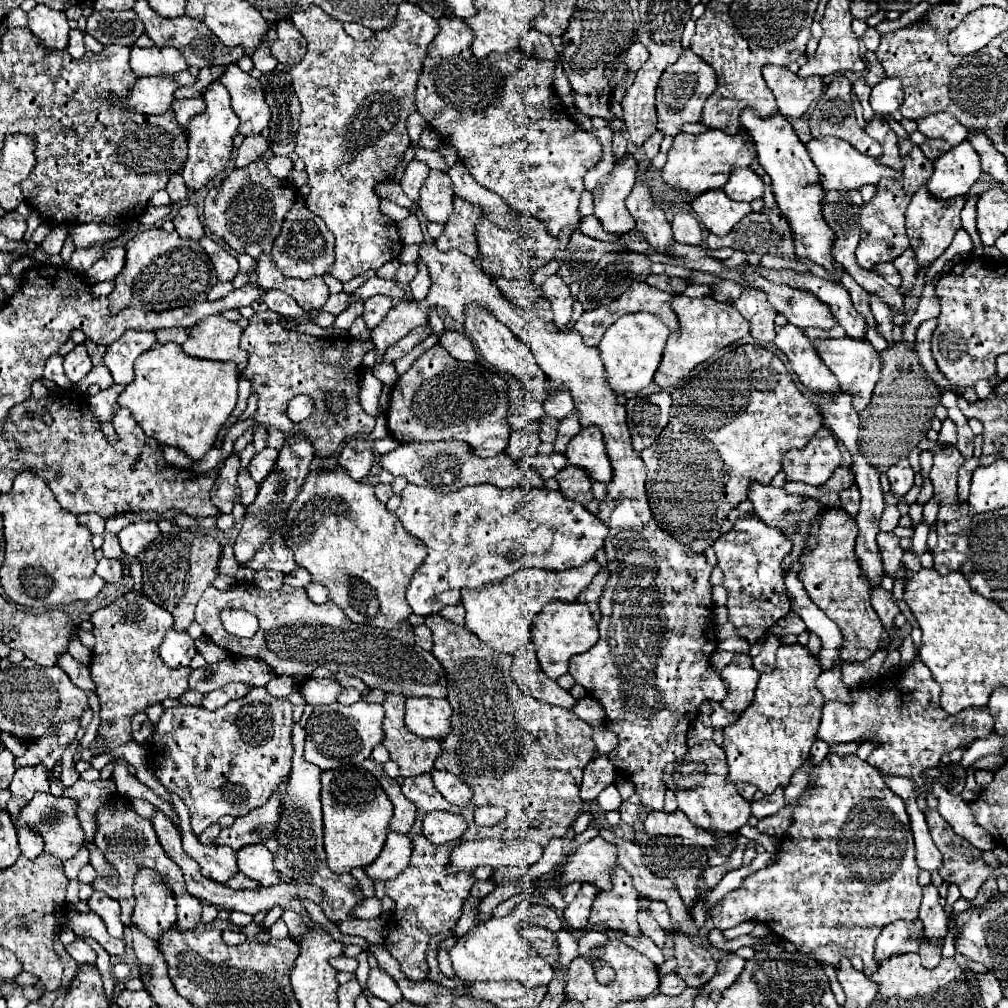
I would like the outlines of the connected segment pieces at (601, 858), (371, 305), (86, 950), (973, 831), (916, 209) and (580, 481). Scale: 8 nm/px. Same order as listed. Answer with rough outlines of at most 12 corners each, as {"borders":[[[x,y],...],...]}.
{"borders":[[[596,836],[556,866],[552,880],[610,890],[616,846]],[[388,296],[364,302],[364,322],[376,328],[392,308]],[[76,938],[64,946],[66,954],[78,964],[94,964],[96,952]],[[934,780],[940,816],[978,850],[994,838],[974,820],[970,806]],[[922,186],[906,210],[918,268],[948,250],[966,196],[934,200]],[[562,468],[556,476],[560,492],[598,514],[592,482],[584,470]]]}

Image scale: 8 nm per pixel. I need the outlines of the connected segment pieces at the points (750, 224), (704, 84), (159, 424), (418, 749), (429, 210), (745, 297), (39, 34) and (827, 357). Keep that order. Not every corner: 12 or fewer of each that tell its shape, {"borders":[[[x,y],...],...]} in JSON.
{"borders":[[[778,206],[750,212],[710,250],[734,248],[794,258],[794,236]],[[684,50],[656,88],[658,130],[700,122],[716,74]],[[158,344],[118,396],[146,436],[200,460],[238,400],[230,362]],[[404,696],[384,700],[382,742],[400,776],[430,772],[438,740],[408,732]],[[430,170],[420,188],[428,222],[446,224],[452,214],[448,172]],[[762,290],[734,302],[758,344],[772,342],[776,312]],[[38,4],[28,28],[48,50],[64,50],[70,26],[64,12]],[[814,340],[822,362],[864,410],[880,378],[870,342]]]}

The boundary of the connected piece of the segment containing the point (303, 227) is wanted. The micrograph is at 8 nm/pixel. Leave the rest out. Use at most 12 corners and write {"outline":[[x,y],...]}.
{"outline":[[298,198],[272,258],[308,280],[334,264],[334,234]]}

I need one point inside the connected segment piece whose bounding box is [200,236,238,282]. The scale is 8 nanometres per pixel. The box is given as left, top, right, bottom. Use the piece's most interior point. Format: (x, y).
(226, 266)

